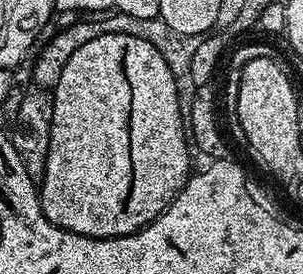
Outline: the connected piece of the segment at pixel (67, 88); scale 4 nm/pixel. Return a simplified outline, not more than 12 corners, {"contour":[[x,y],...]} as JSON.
{"contour":[[140,36],[64,64],[42,211],[123,238],[191,177],[176,80]]}

